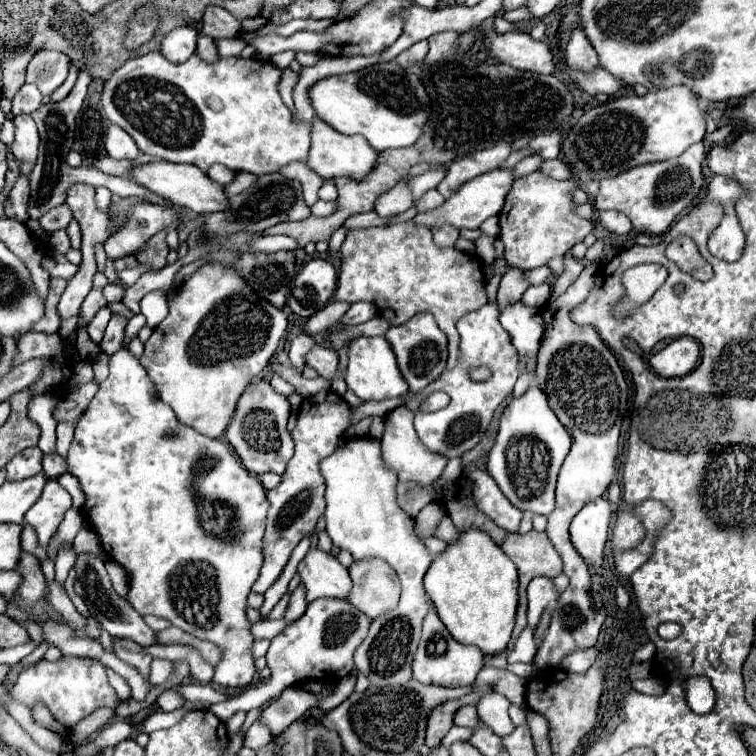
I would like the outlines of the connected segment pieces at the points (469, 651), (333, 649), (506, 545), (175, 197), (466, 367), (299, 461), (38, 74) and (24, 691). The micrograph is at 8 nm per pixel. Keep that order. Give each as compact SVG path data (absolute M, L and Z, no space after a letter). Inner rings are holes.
M429 602L429 614L423 620L423 636L413 658L413 676L423 684L437 684L449 688L471 686L483 666L485 666L483 652L477 646L465 646L455 642L453 636L447 632L445 624L441 624L435 606Z
M319 598L309 602L305 614L299 620L287 624L287 628L271 640L267 652L267 666L271 668L271 678L263 682L263 686L249 686L243 694L227 702L213 704L209 710L225 722L235 712L239 710L249 712L253 708L259 708L267 700L277 698L287 686L305 682L309 678L329 678L325 682L337 682L339 678L355 670L353 652L365 640L365 634L369 632L369 624L371 618L367 618L361 610L357 610L347 600Z
M531 530L527 534L509 534L503 542L503 552L515 562L517 570L519 570L519 608L517 608L517 624L515 624L515 630L513 630L513 638L509 642L509 648L513 648L519 632L527 626L527 594L525 594L525 588L527 584L531 582L531 578L535 576L547 576L547 578L555 578L563 572L563 562L561 562L561 556L557 554L557 550L553 548L553 544L549 542L547 534L545 532L537 532L537 530Z
M153 162L153 164L143 164L137 166L129 172L129 178L151 192L163 196L165 200L173 202L175 206L185 206L193 214L211 214L215 210L225 210L229 206L229 198L223 192L223 186L211 180L205 172L197 170L193 164L171 164L171 162Z
M487 302L479 310L473 310L465 314L457 322L457 330L461 334L461 356L459 364L453 370L445 370L439 380L431 382L425 390L415 394L405 406L413 410L415 414L415 430L421 438L421 442L437 454L443 454L447 458L463 456L467 450L475 448L481 442L481 436L487 432L491 418L495 414L495 408L501 404L501 400L513 390L519 368L517 368L517 352L513 350L509 342L509 334L503 330L499 322L499 308L495 302ZM475 366L487 366L491 370L491 378L485 382L473 382L469 378L469 370ZM431 392L445 392L449 394L451 402L447 408L437 412L421 412L419 404L431 394Z
M331 388L317 392L313 398L303 400L301 410L297 414L297 424L291 432L295 442L295 456L289 460L287 470L281 474L281 482L277 488L267 492L267 500L271 502L271 510L267 514L267 530L265 530L265 564L257 582L253 584L253 592L265 594L265 590L279 578L283 572L293 548L315 530L319 518L325 512L325 478L321 474L319 462L333 454L339 444L339 436L351 426L353 408L337 396Z
M41 50L31 58L27 66L27 82L37 84L43 96L49 98L53 90L57 90L57 86L65 82L67 72L69 72L69 58L63 52Z
M65 656L59 662L41 660L33 668L21 670L19 678L15 680L9 692L15 702L27 708L33 708L35 704L41 702L53 714L53 718L65 728L73 728L79 720L89 716L95 708L101 708L101 706L117 708L117 704L121 702L115 690L109 686L105 666L99 660L73 658L73 656Z

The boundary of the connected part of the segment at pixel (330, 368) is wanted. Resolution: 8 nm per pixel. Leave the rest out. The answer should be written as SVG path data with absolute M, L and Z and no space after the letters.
M315 346L309 354L307 354L307 366L315 368L317 374L325 380L333 380L337 376L337 368L339 368L339 356L333 348L323 348L323 346Z

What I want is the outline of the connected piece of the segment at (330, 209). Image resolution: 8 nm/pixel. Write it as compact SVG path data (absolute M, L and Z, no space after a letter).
M319 200L317 204L311 206L311 212L313 212L315 216L329 216L329 214L335 212L335 208L337 208L335 202L323 202L323 200Z

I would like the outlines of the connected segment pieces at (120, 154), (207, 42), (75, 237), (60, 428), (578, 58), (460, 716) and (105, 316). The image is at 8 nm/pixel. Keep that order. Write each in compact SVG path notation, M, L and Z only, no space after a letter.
M119 126L109 128L109 132L105 136L105 148L107 148L107 154L115 160L121 160L121 158L135 160L139 156L139 150L137 150L137 144L133 142L133 138L129 134L125 134L125 130L121 130Z
M199 34L199 40L197 40L197 54L199 54L201 60L205 60L207 64L219 60L219 52L217 52L215 40L205 38L205 36L201 36L201 34Z
M71 220L69 228L67 228L67 234L69 234L71 248L81 248L81 230L79 230L79 224L75 220Z
M59 422L57 424L57 454L59 456L67 456L69 444L73 440L73 430L75 426L69 422Z
M581 28L573 30L573 36L571 36L567 50L565 50L565 62L567 62L567 66L581 70L585 74L599 66L599 58L593 52L593 46L589 46L589 40L581 32Z
M463 706L457 710L455 714L455 726L467 726L467 728L475 728L479 724L477 718L477 708L475 706Z
M103 306L103 308L95 314L95 318L89 322L87 332L89 332L89 336L91 336L91 340L93 340L95 344L99 344L99 342L101 342L103 332L105 332L105 328L107 328L107 322L109 322L109 320L111 320L111 310L109 310L109 306Z

